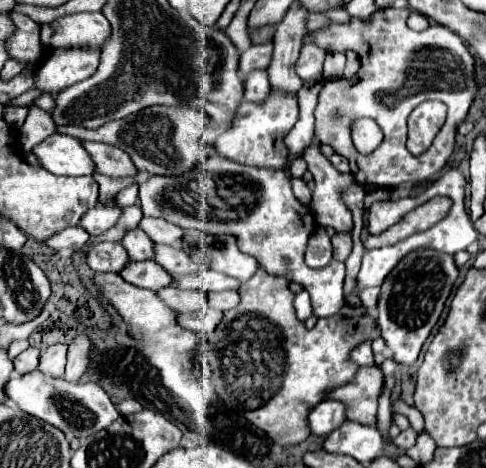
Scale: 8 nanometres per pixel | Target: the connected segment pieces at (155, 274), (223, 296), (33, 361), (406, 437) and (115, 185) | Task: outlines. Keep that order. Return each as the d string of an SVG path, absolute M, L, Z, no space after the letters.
M130 261L130 265L126 265L126 269L122 269L122 279L136 285L136 287L144 287L144 289L152 289L158 291L166 285L170 285L172 277L156 263L156 261Z
M218 291L218 293L208 293L208 305L212 309L218 309L218 311L226 311L226 309L232 309L236 307L240 301L238 293L236 291Z
M28 347L26 351L22 351L22 353L16 357L16 361L14 361L16 373L20 375L20 373L32 373L32 371L36 371L36 367L38 367L38 357L40 357L40 351L38 351L36 347Z
M408 427L406 431L402 431L402 433L394 439L394 445L400 447L400 449L410 449L414 443L416 443L416 431L414 431L412 427Z
M94 173L94 179L96 179L96 181L98 181L98 185L100 185L100 199L104 201L106 197L112 197L112 195L116 195L120 189L128 187L130 183L134 183L134 181L140 181L140 175L120 181L120 179L110 179L110 177L102 177L102 175Z

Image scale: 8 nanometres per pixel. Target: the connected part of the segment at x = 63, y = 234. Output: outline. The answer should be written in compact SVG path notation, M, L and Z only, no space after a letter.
M66 227L46 239L46 245L54 251L82 251L88 245L88 239L90 235L86 235L82 227Z

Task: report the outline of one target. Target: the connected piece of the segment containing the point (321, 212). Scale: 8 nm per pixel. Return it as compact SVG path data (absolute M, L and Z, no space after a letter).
M314 141L306 153L304 159L308 163L308 171L314 175L316 189L312 191L312 213L316 221L324 227L334 227L336 233L352 233L352 213L344 207L340 201L340 193L354 185L350 173L336 171L330 161L320 153L318 141Z

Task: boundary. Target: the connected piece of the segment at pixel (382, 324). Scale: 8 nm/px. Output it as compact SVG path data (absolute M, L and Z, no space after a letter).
M414 251L406 255L386 277L378 301L378 327L386 347L392 351L392 359L400 365L414 365L420 355L422 343L428 339L432 327L436 325L444 303L456 283L458 269L452 255L440 251Z

